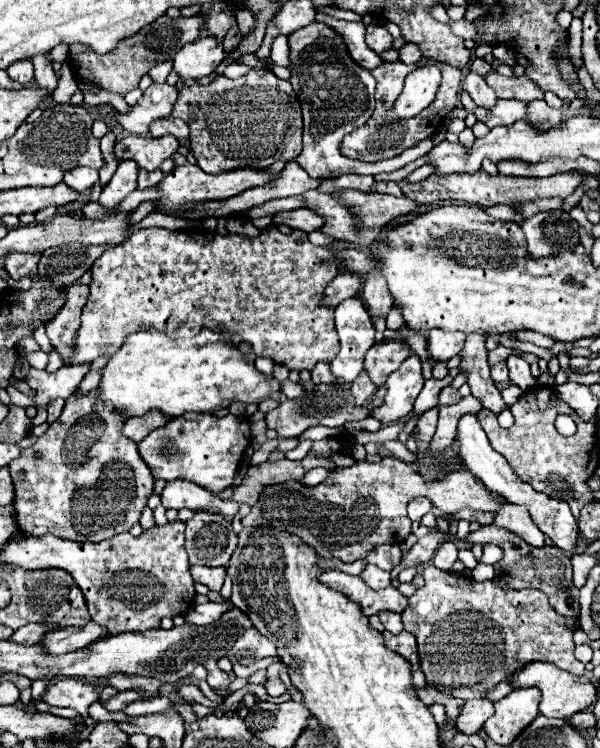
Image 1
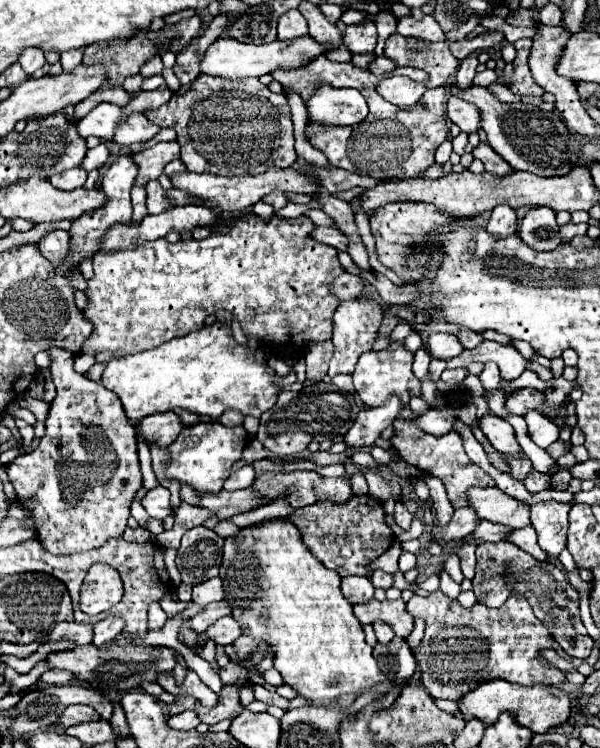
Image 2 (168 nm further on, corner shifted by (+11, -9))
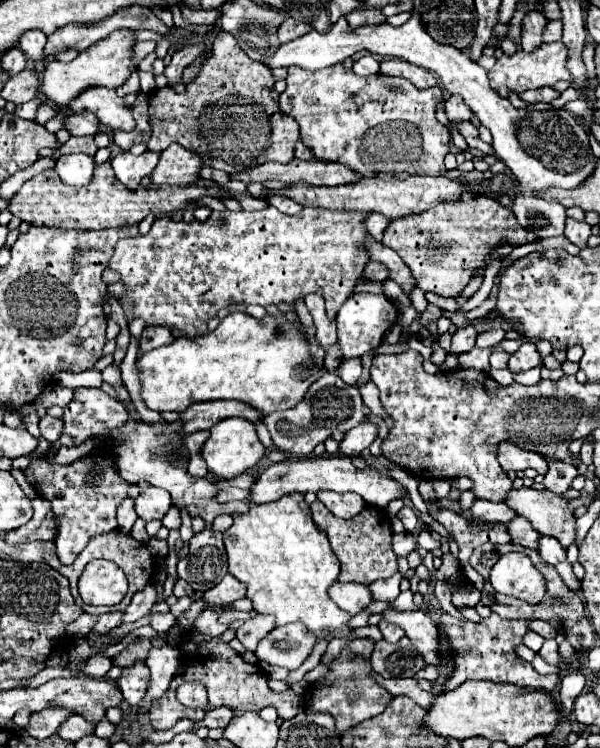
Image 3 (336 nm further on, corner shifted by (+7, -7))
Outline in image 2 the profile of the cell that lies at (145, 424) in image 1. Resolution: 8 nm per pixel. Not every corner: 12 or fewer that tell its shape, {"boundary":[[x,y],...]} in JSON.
{"boundary":[[175,412],[147,416],[137,426],[149,444],[169,446],[183,422]]}

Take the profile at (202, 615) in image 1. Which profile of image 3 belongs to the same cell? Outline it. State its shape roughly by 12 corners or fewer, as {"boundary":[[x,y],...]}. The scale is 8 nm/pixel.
{"boundary":[[273,618],[245,620],[235,638],[255,650],[257,642],[275,628]]}

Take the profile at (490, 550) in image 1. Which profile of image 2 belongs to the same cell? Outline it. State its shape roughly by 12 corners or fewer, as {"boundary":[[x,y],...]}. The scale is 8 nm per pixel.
{"boundary":[[463,542],[457,548],[461,572],[473,578],[477,542]]}

